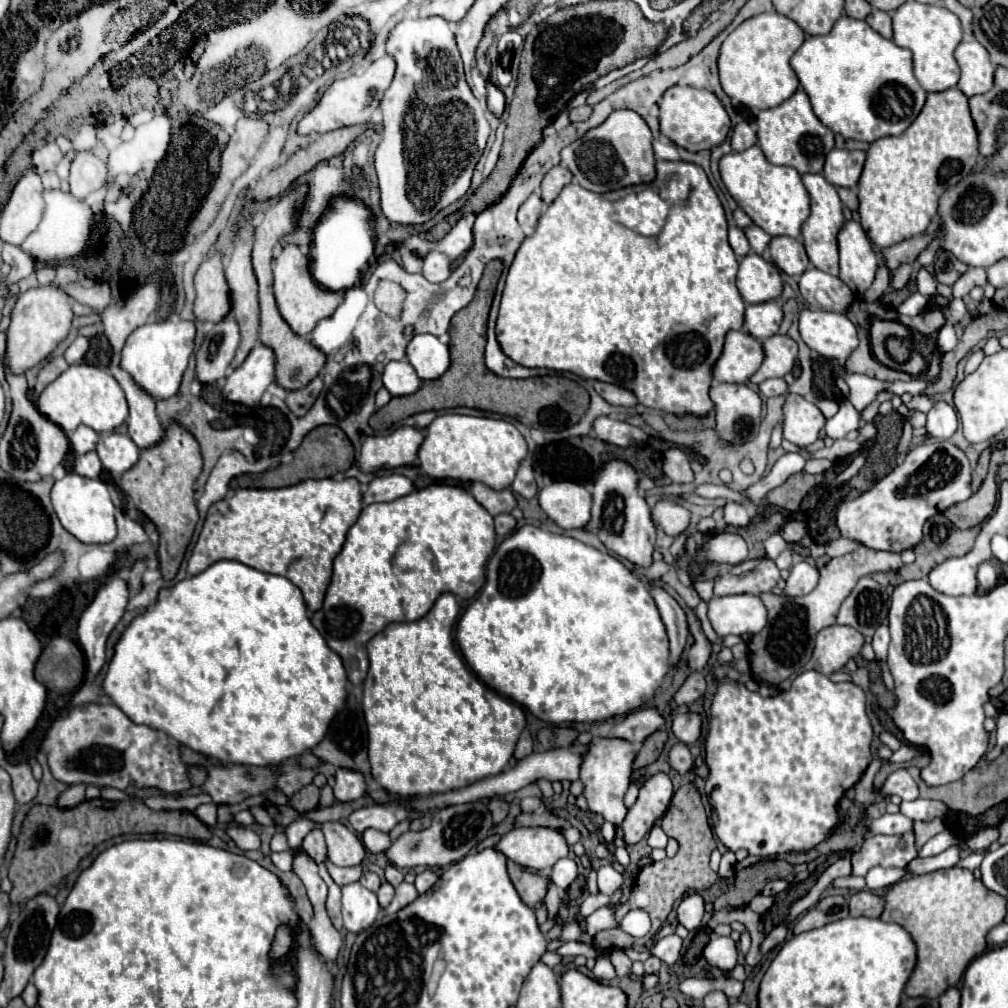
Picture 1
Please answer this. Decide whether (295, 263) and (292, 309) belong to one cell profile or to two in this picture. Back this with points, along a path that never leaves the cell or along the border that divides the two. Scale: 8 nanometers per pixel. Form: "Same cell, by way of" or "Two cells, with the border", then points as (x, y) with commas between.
Same cell, by way of (292, 285)

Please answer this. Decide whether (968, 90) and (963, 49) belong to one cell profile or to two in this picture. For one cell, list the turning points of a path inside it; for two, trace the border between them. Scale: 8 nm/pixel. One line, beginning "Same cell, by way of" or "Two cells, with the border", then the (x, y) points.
Same cell, by way of (970, 70)

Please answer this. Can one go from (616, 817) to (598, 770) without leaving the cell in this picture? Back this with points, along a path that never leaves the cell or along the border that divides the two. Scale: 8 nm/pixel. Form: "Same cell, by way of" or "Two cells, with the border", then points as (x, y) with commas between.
Same cell, by way of (603, 795)

